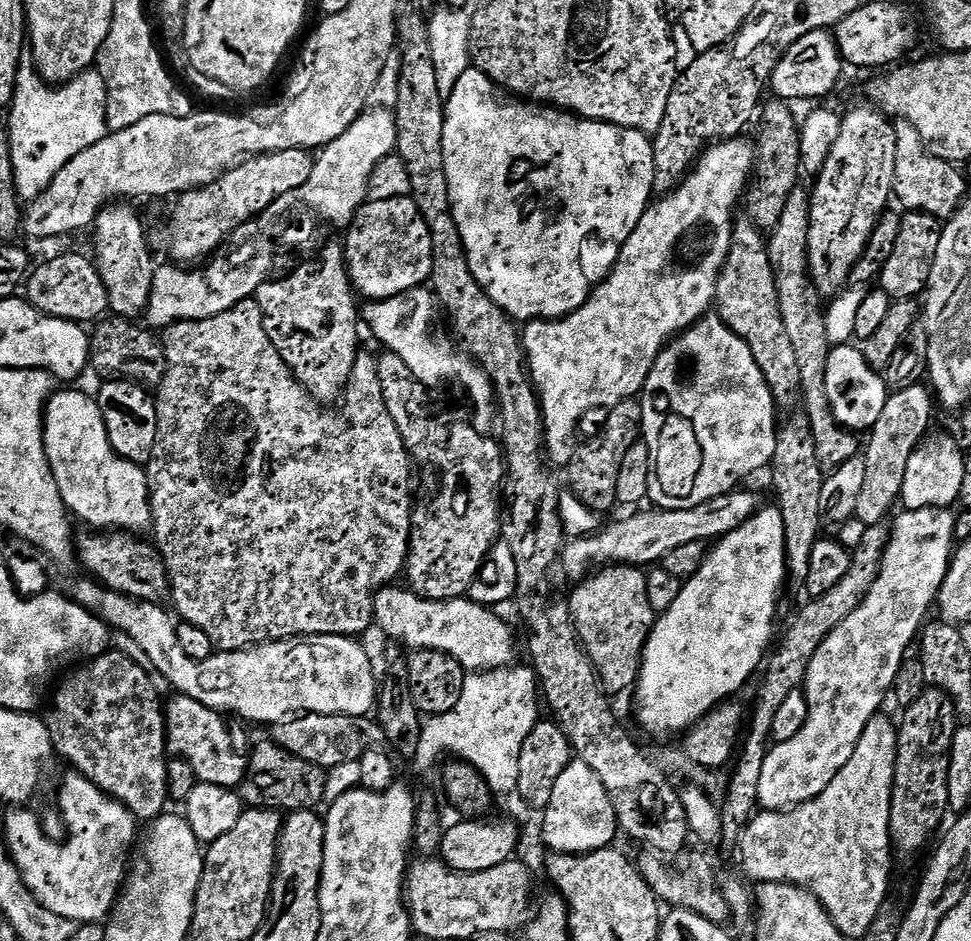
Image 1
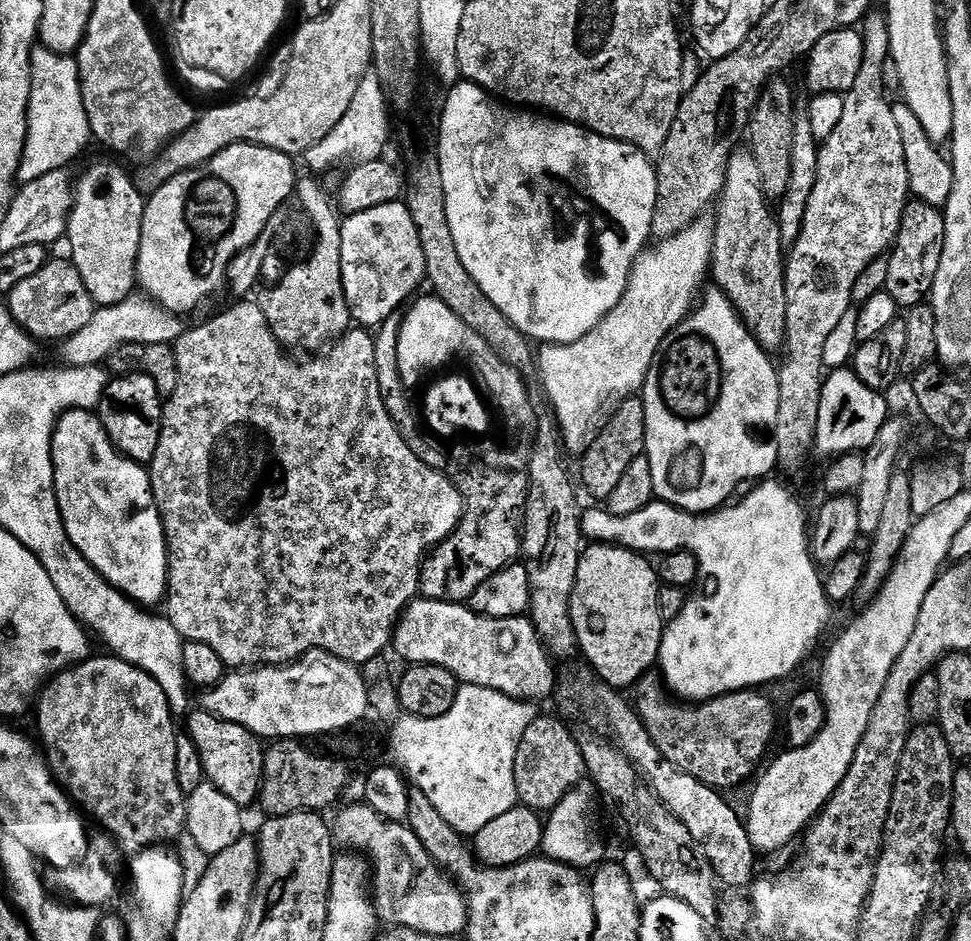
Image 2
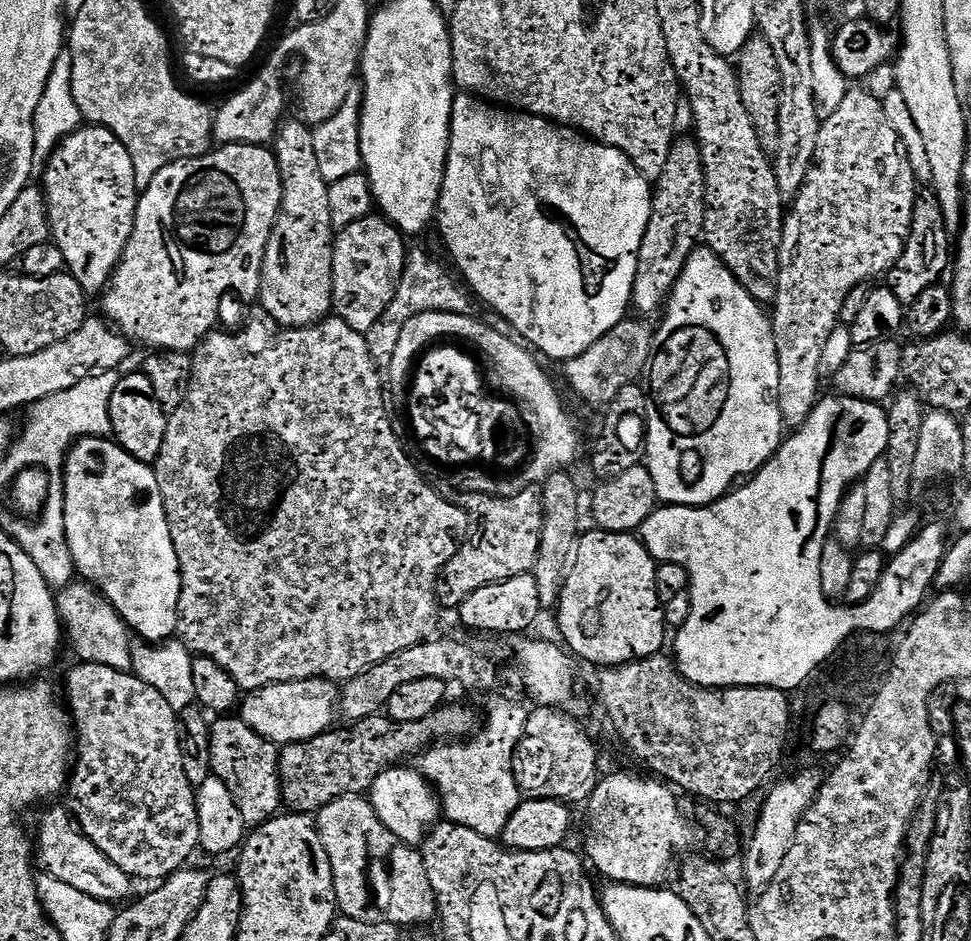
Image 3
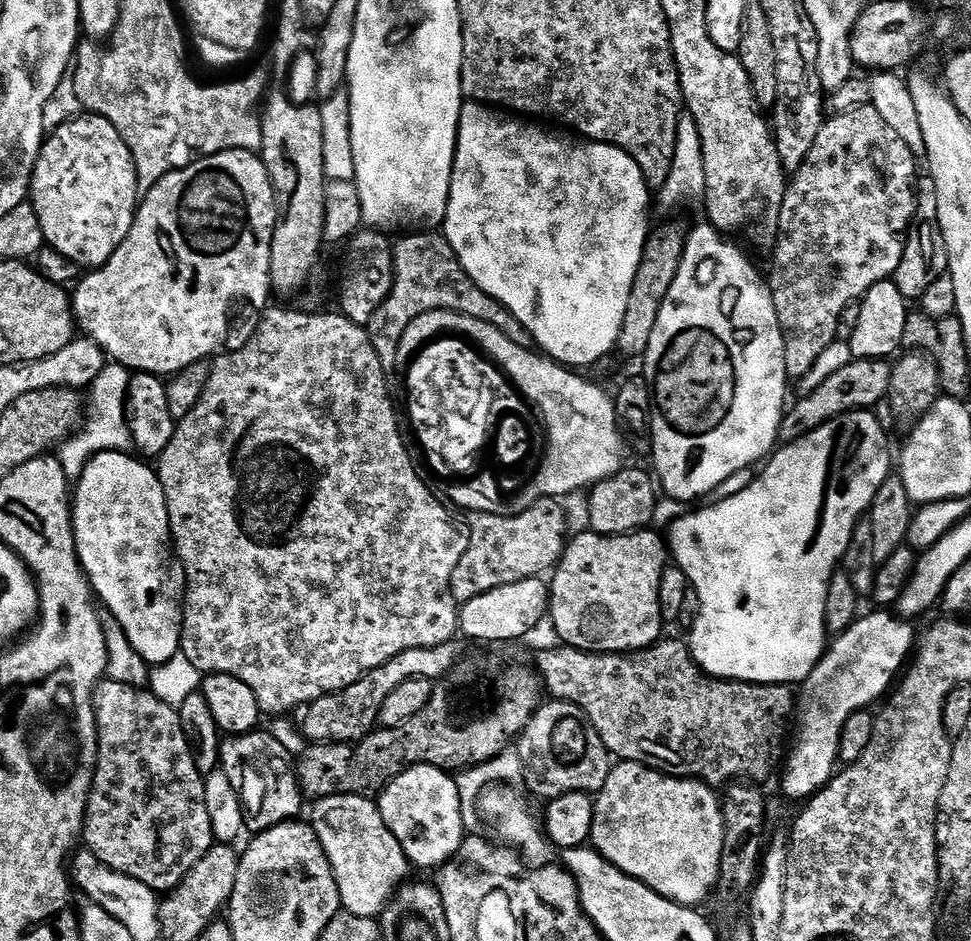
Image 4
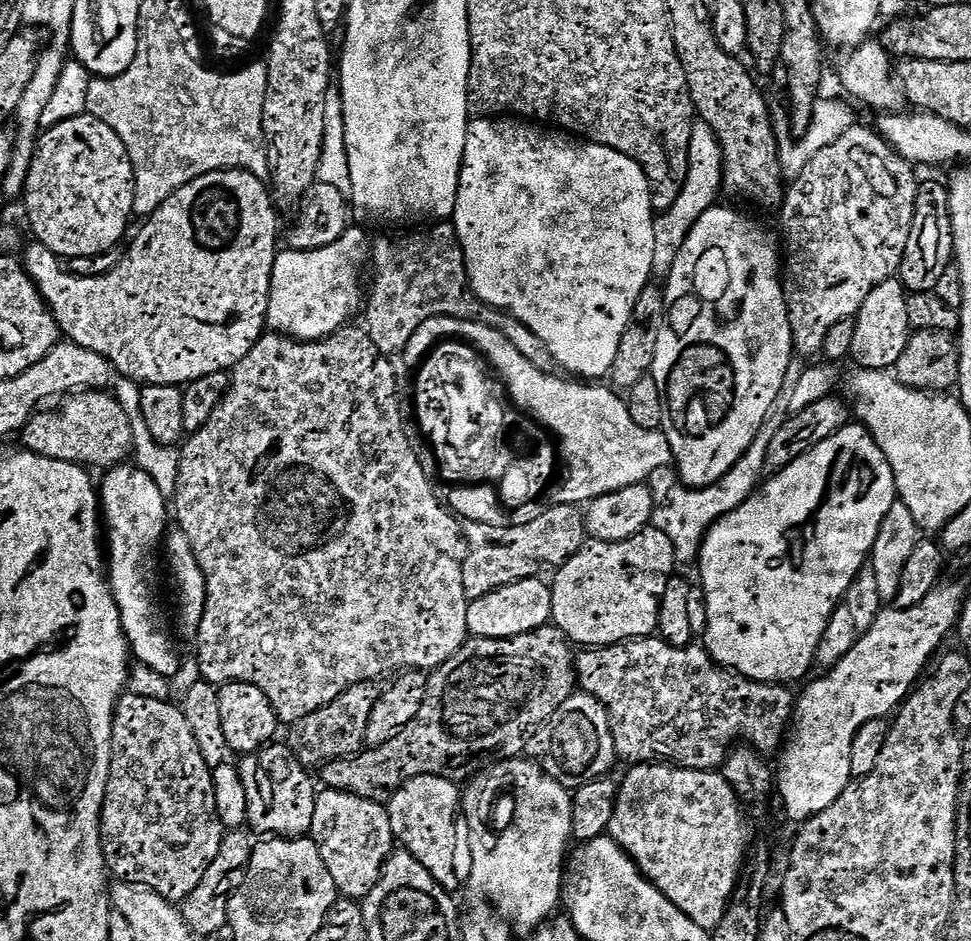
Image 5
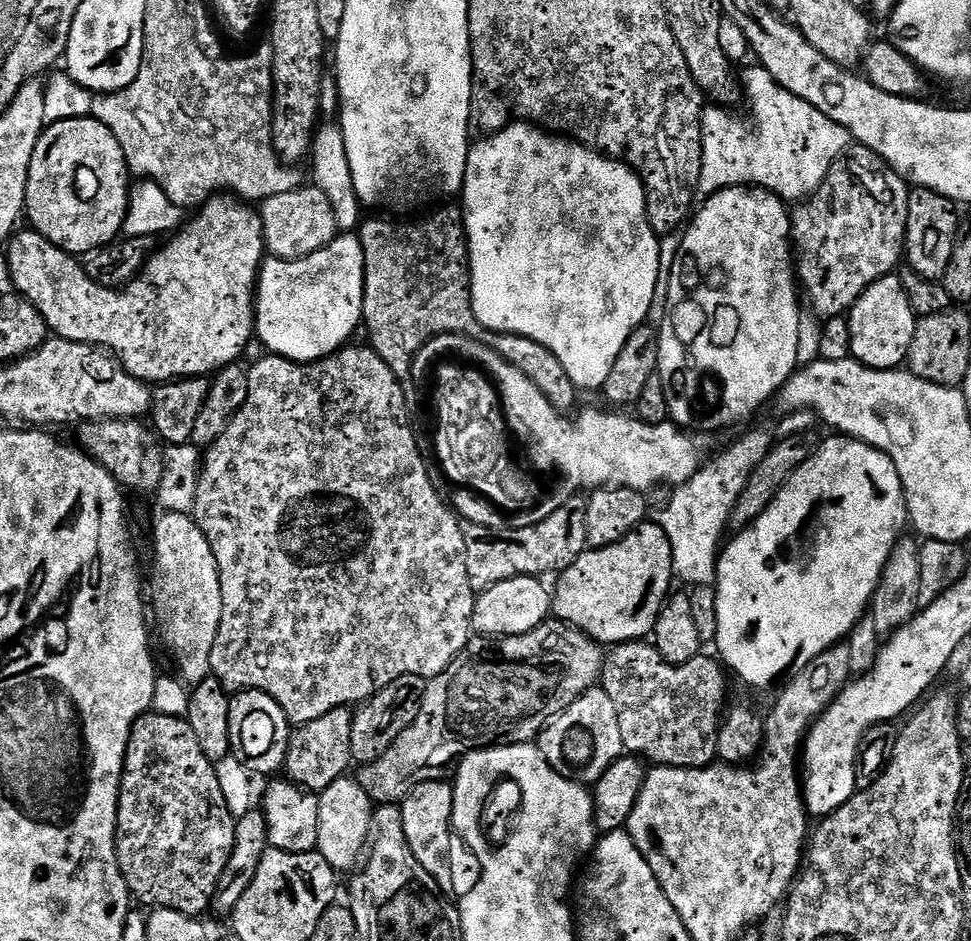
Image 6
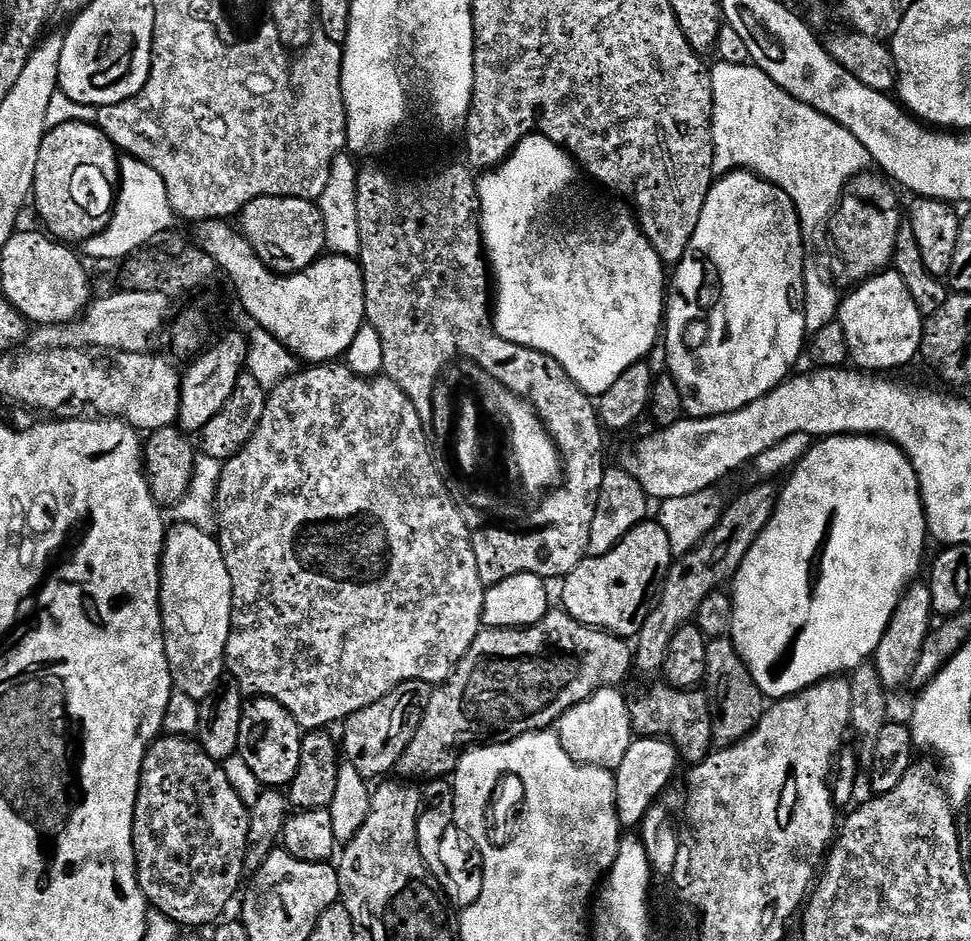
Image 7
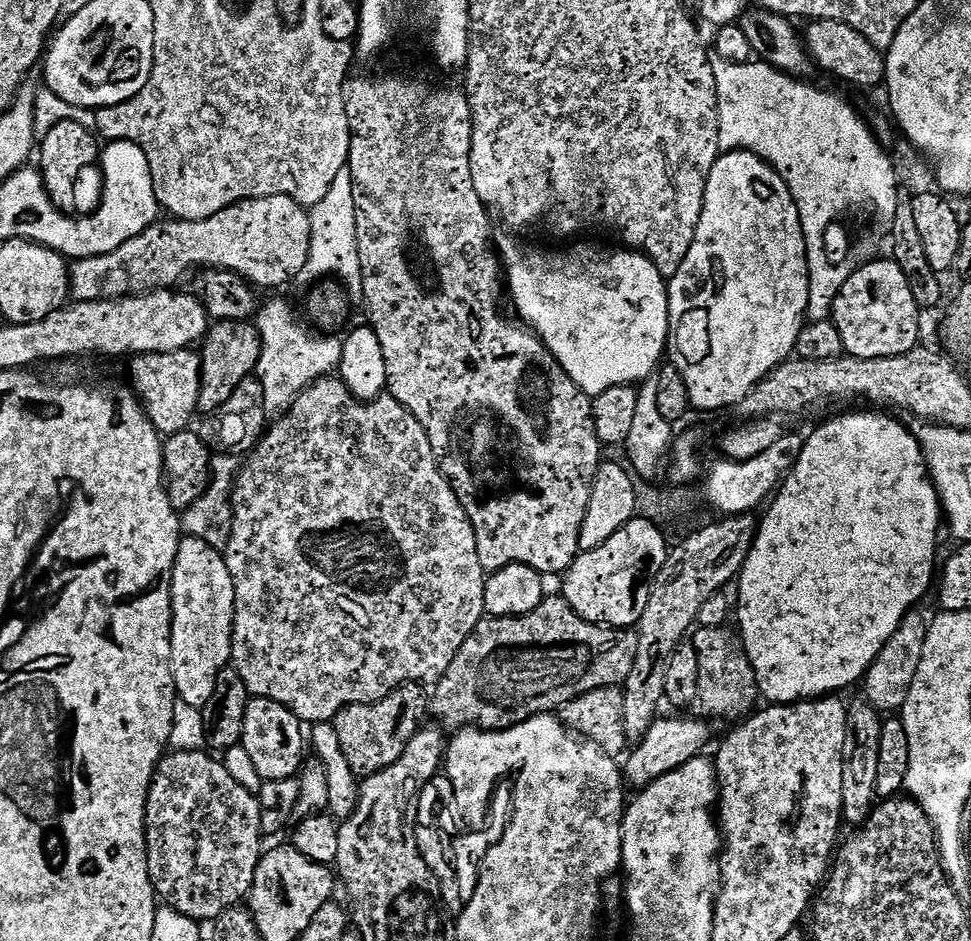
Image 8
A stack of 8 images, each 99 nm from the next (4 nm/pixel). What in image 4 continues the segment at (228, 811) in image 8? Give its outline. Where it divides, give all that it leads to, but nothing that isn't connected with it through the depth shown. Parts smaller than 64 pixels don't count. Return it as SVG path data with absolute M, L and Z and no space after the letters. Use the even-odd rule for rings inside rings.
M105 678L96 687L96 728L100 731L100 762L88 799L83 841L106 866L138 879L157 894L167 894L202 862L214 843L206 776L200 773L181 713L143 687Z

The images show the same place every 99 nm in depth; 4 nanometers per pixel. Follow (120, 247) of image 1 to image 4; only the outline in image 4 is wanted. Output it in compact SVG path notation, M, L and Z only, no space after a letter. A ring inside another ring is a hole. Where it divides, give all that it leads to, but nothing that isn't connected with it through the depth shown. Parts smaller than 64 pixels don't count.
M80 114L45 139L32 175L30 203L35 212L35 221L41 224L42 234L51 248L85 269L95 270L114 255L130 234L136 222L140 191L140 175L136 173L132 151L126 146L122 134L118 134L106 118Z

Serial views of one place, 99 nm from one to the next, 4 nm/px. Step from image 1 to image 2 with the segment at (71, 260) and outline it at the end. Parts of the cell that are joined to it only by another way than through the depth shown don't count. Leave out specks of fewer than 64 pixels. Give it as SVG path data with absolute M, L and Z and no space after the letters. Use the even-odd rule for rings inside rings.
M68 258L49 259L38 274L18 282L18 286L14 286L12 291L7 293L6 303L13 318L37 342L67 340L68 337L78 334L78 330L82 330L82 326L90 322L94 311L90 290L86 290L86 282L82 282L82 274L78 274L78 270Z

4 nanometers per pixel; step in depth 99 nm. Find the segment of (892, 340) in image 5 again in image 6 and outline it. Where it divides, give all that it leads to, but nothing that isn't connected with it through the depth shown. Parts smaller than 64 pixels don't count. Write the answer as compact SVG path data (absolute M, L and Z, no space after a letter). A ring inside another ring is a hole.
M889 274L873 282L852 305L847 320L851 359L878 370L899 369L905 363L918 317L912 311L899 275Z

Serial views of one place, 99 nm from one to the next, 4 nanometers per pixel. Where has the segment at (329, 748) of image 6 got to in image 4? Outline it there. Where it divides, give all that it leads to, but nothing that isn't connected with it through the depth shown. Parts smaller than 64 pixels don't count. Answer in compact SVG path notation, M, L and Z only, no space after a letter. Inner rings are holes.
M453 642L442 646L430 646L418 650L406 650L390 662L367 672L362 679L346 686L340 692L331 692L316 700L307 709L308 717L304 720L304 732L309 741L317 744L355 744L364 739L377 727L382 710L382 702L402 686L402 682L410 682L414 678L439 682L456 667L461 659L459 643Z

